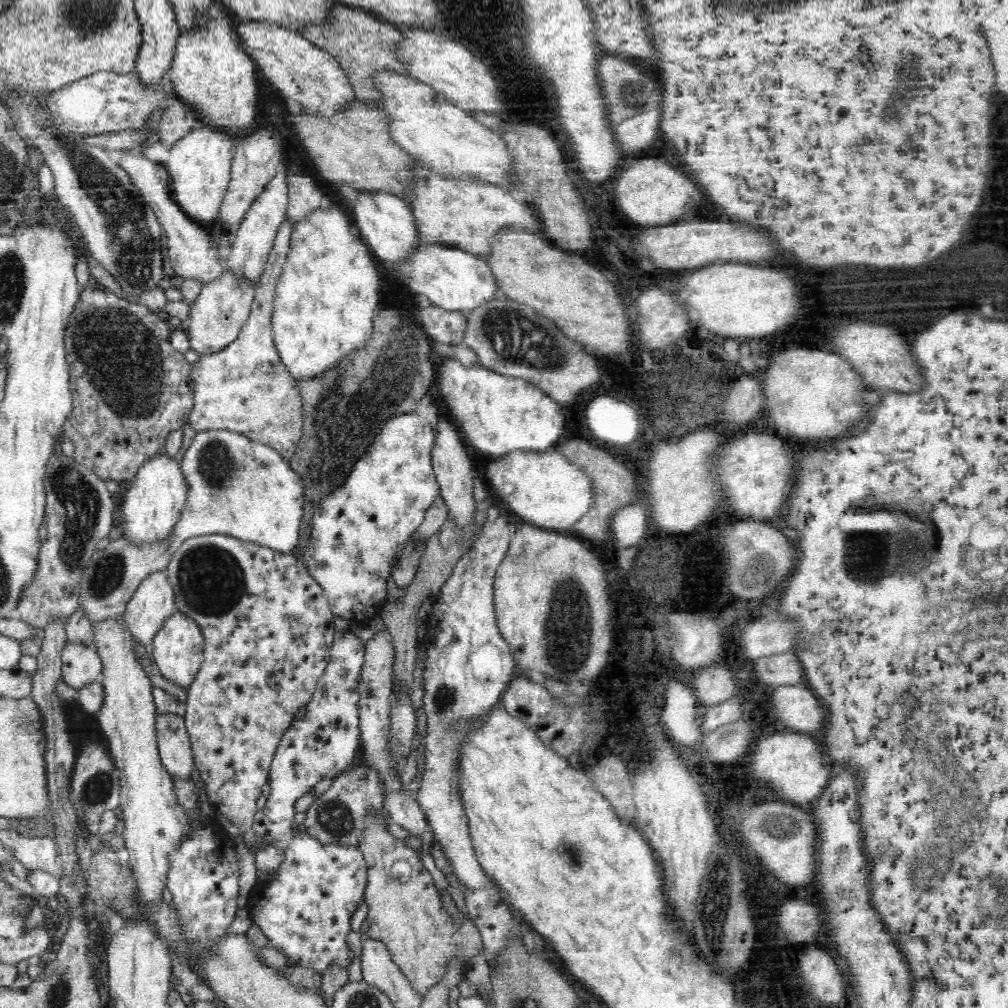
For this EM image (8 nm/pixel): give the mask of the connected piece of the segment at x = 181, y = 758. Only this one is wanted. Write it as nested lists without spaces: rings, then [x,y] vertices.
[[[155,714],[155,729],[159,753],[172,778],[187,779],[195,766],[190,735],[183,716]]]

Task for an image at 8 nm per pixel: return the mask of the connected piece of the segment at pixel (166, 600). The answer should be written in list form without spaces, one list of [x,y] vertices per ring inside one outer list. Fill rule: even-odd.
[[[167,570],[148,573],[139,582],[124,612],[124,619],[136,641],[150,646],[155,632],[178,610],[175,603],[176,592],[168,581]]]

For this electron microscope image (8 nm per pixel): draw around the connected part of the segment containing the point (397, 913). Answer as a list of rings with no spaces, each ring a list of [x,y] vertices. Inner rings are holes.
[[[372,807],[366,812],[366,820],[363,823],[363,831],[358,839],[359,851],[363,854],[363,862],[367,866],[367,881],[363,890],[363,896],[368,904],[368,915],[365,920],[368,922],[367,934],[374,940],[383,942],[392,960],[400,967],[404,976],[414,985],[414,989],[423,996],[435,984],[438,984],[446,972],[447,962],[452,957],[466,957],[468,962],[482,952],[483,940],[478,928],[472,922],[467,913],[462,913],[462,924],[458,920],[450,920],[447,908],[452,906],[450,900],[434,883],[434,878],[422,864],[420,852],[408,846],[404,839],[394,838],[388,830],[390,819],[385,822],[385,816],[378,808]],[[398,860],[406,860],[410,864],[410,878],[406,882],[400,882],[396,876],[392,876],[392,866]]]

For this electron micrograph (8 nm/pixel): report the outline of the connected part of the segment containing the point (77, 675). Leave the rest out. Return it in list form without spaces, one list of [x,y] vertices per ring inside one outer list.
[[[66,642],[62,649],[62,678],[68,685],[81,689],[101,676],[102,662],[97,648],[91,644]]]

